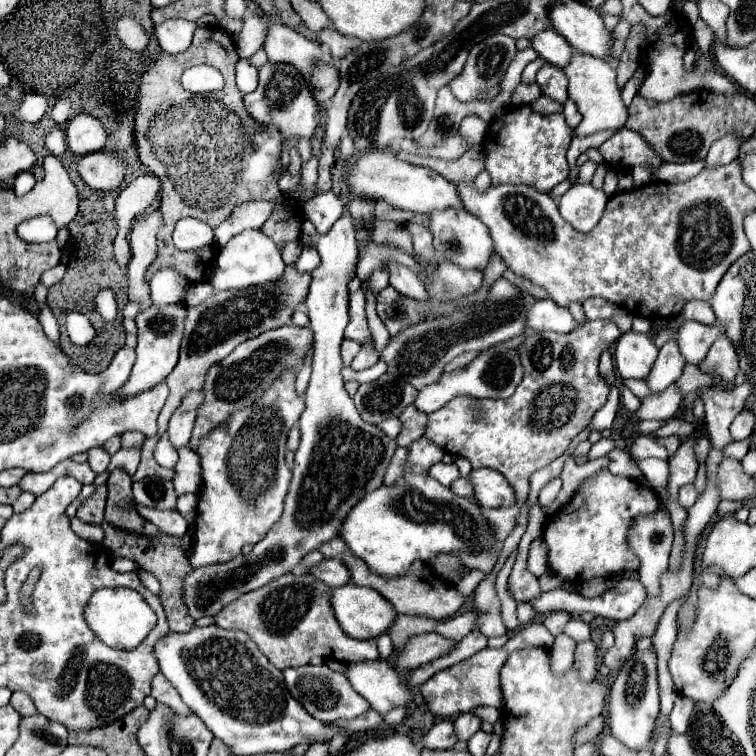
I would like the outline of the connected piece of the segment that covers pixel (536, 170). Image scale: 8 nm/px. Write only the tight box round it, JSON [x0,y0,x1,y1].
[484,106,572,192]

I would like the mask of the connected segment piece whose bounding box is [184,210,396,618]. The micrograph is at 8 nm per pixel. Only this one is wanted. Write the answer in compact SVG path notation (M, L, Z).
M348 210L324 236L318 238L316 250L322 262L312 272L310 294L304 302L310 328L314 332L312 378L304 394L306 408L300 416L302 440L292 466L284 514L248 556L240 554L224 564L202 566L186 576L184 598L192 618L218 614L240 594L256 590L270 580L292 572L310 550L316 550L320 544L336 538L348 510L360 500L360 496L376 490L382 484L386 466L396 450L396 442L392 438L388 438L378 426L372 426L360 418L340 374L340 344L348 324L348 282L354 278L358 256L354 224Z

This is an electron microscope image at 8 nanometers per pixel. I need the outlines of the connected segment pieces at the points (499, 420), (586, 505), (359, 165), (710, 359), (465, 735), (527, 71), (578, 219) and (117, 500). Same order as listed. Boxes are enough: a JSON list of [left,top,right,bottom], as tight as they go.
[[424,320,622,506],[544,470,660,580],[344,148,462,214],[700,336,738,380],[454,712,482,740],[522,58,546,84],[558,184,606,232],[104,468,158,536]]

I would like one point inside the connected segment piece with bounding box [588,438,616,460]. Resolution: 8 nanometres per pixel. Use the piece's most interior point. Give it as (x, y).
(601, 448)

